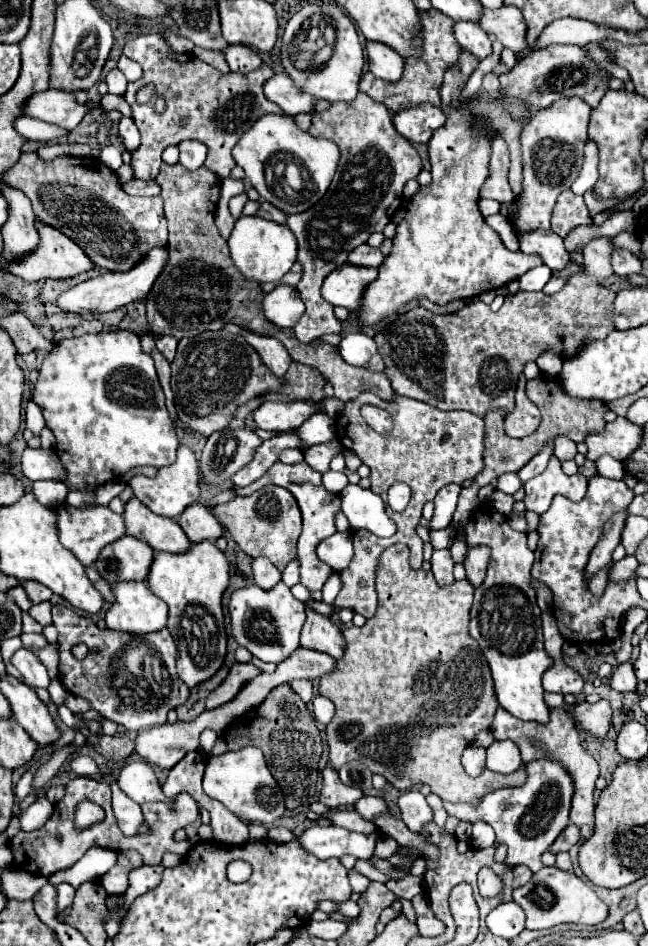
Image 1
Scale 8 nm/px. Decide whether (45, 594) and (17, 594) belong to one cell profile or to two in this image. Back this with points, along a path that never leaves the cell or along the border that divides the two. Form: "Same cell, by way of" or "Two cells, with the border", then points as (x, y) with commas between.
Two cells, with the border (20, 584), (23, 586), (23, 589), (27, 592), (29, 599), (32, 601), (32, 604)

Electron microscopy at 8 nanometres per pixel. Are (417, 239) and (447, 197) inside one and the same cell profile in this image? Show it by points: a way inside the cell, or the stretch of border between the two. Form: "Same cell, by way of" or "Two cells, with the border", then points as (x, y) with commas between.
Same cell, by way of (443, 224)

